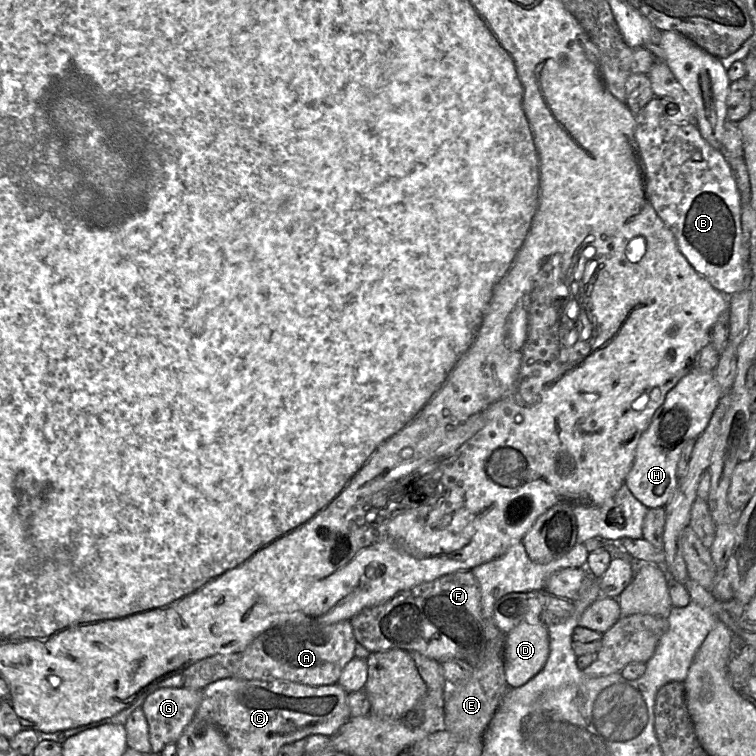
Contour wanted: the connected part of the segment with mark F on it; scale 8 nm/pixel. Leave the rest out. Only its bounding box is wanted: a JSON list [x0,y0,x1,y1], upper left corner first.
[350,570,488,665]

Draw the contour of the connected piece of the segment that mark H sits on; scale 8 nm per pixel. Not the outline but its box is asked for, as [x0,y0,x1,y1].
[624,368,722,508]

